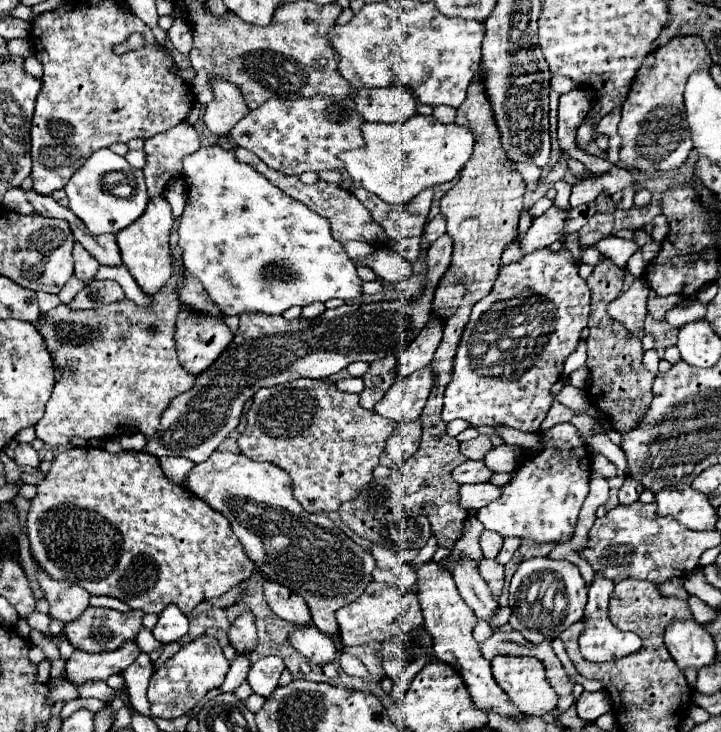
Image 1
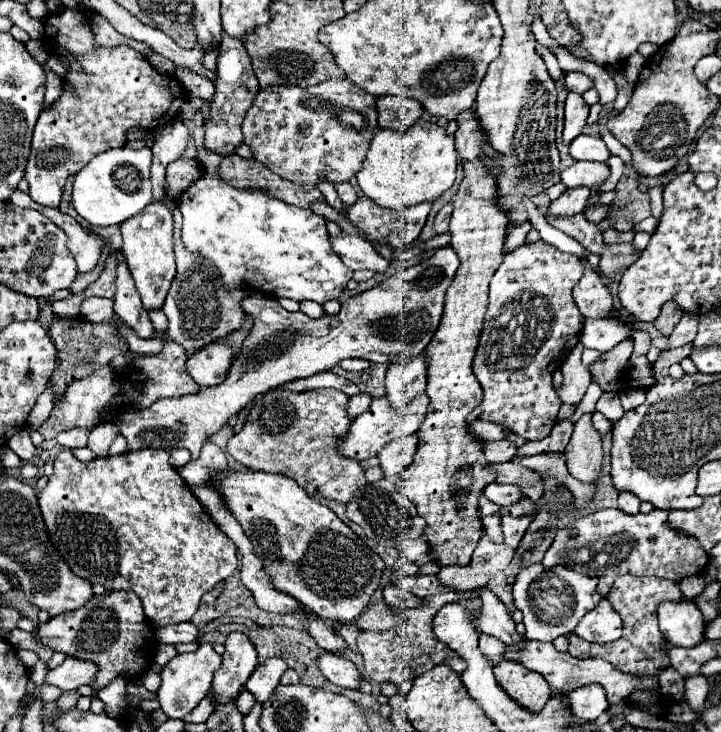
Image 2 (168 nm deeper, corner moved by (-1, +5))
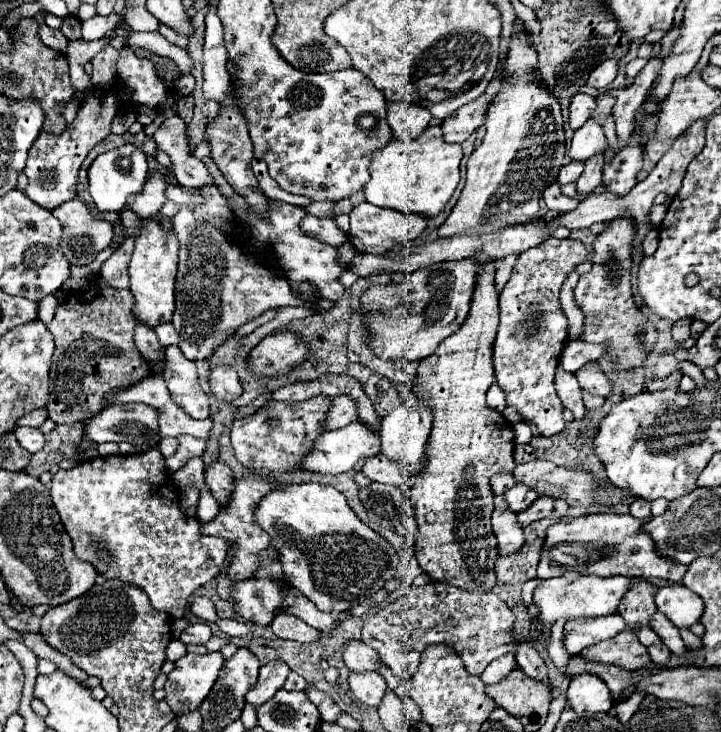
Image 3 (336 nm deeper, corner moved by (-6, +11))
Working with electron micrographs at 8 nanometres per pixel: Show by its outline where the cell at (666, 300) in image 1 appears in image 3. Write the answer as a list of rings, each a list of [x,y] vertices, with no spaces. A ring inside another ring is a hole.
[[[678,319],[672,325],[672,337],[674,337],[674,341],[686,341],[690,337],[690,323],[692,323],[692,319]]]

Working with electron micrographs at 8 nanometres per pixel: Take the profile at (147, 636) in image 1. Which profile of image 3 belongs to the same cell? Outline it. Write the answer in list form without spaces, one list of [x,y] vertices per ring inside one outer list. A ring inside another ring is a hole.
[[[208,651],[204,655],[186,653],[176,661],[174,671],[166,681],[166,703],[176,715],[190,713],[200,707],[200,703],[208,697],[214,681],[218,679],[218,671],[224,663],[220,651]]]

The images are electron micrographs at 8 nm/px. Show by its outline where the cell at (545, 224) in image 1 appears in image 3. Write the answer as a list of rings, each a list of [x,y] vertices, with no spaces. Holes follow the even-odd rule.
[[[602,153],[590,157],[584,161],[584,173],[576,181],[578,195],[590,195],[594,189],[602,183],[602,169],[604,169],[604,157]]]

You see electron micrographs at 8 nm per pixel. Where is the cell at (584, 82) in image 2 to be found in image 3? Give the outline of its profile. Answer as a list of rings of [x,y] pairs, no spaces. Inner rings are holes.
[[[606,59],[602,65],[598,65],[590,73],[590,77],[586,79],[586,85],[594,87],[594,89],[604,89],[614,81],[616,73],[618,73],[618,63],[614,59]]]

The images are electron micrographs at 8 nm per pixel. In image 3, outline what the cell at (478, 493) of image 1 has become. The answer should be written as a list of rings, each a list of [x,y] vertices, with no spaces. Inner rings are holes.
[[[516,483],[512,489],[508,489],[504,493],[504,499],[514,513],[526,509],[534,501],[534,497],[538,497],[538,493],[534,493],[534,489],[530,489],[528,485],[522,485],[522,483]]]

